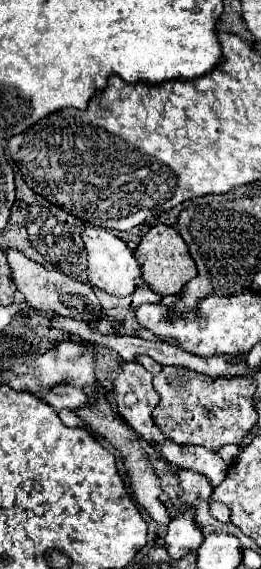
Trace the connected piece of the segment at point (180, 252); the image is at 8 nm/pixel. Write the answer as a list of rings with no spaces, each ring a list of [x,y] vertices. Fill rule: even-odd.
[[[156,224],[148,230],[148,234],[140,240],[136,252],[134,252],[138,264],[142,266],[142,278],[144,282],[160,296],[180,294],[180,290],[186,286],[188,280],[196,276],[196,264],[192,256],[188,254],[186,242],[178,236],[178,232],[170,226]]]

